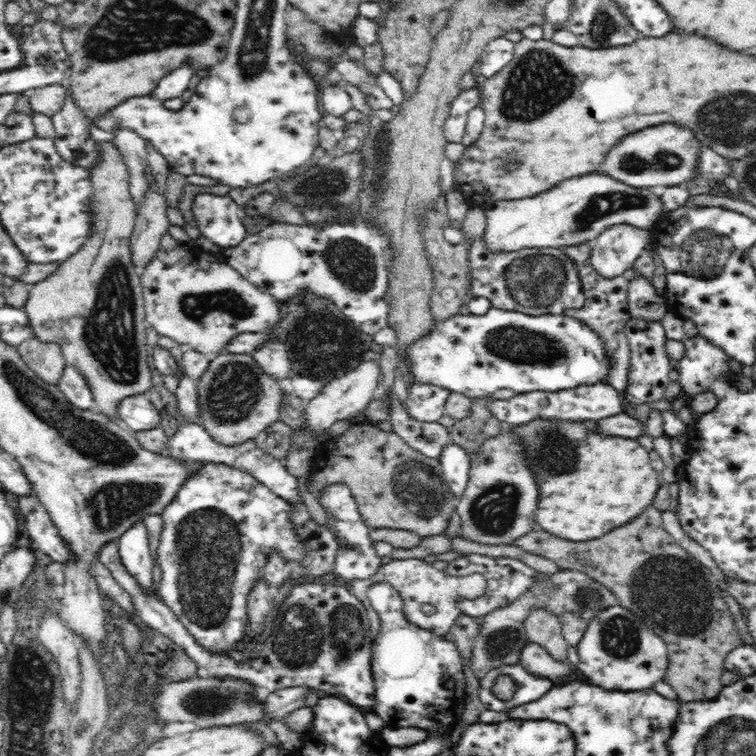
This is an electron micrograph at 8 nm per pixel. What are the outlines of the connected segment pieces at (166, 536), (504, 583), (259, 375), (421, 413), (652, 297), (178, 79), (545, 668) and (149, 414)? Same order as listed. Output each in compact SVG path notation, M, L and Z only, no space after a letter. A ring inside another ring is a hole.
M204 463L204 466L198 467L193 473L190 473L181 484L180 490L178 490L172 499L172 502L164 508L162 511L163 529L160 532L159 546L157 548L158 558L157 562L162 568L162 586L158 586L158 598L163 603L168 605L168 608L172 609L173 616L178 617L178 620L182 621L186 630L188 630L194 642L200 645L206 653L210 655L220 656L222 652L228 652L228 650L234 650L236 642L240 642L246 635L246 629L250 618L248 618L247 612L247 598L250 594L250 590L254 588L256 580L262 577L261 570L268 556L270 556L270 550L277 550L277 554L283 556L286 562L300 562L304 558L304 539L298 535L298 531L294 529L290 516L292 516L292 505L287 500L274 494L270 491L266 485L258 482L250 473L230 467L226 464Z
M480 554L462 555L455 560L448 561L444 569L448 576L468 576L468 574L480 573L486 578L486 592L475 599L463 598L455 605L458 610L470 616L481 617L492 612L495 608L504 606L518 598L526 589L529 589L534 581L541 579L541 574L528 567L522 561L509 557L489 557Z
M219 354L209 362L204 374L196 381L199 417L197 422L218 443L228 447L253 440L280 418L280 402L284 390L278 379L266 374L249 354Z
M428 386L418 390L407 390L406 412L412 420L438 422L445 414L445 404L450 391L439 386Z
M642 275L629 281L627 304L631 317L646 321L661 320L668 311L664 296L658 296L655 287Z
M189 64L170 71L158 81L156 88L151 92L150 96L161 101L186 97L188 90L192 88L194 84L194 73L195 69L193 66L189 66Z
M534 643L522 648L519 665L529 674L545 676L548 679L559 679L577 670L576 666L570 666L569 662L555 660L542 646Z
M145 394L121 399L115 407L115 416L124 420L134 434L161 426L160 411Z

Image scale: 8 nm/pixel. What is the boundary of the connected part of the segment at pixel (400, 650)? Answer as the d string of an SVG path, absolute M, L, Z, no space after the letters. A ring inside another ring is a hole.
M385 582L373 584L367 592L370 604L378 611L382 619L382 633L372 644L372 675L374 676L375 705L372 713L378 715L390 728L423 728L427 730L427 738L438 738L444 732L453 729L461 720L465 711L466 678L464 662L457 644L435 636L432 631L405 622L402 614L402 600L397 590Z

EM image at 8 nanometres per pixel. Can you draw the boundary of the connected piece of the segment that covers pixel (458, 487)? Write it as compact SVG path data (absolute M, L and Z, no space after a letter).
M448 444L440 453L441 477L448 484L449 492L460 498L470 482L471 458L462 448Z

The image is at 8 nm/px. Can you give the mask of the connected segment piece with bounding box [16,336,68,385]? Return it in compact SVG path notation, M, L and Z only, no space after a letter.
M35 336L24 341L22 345L18 345L16 350L20 353L24 364L36 373L39 380L51 385L57 384L68 365L60 345L41 344Z

